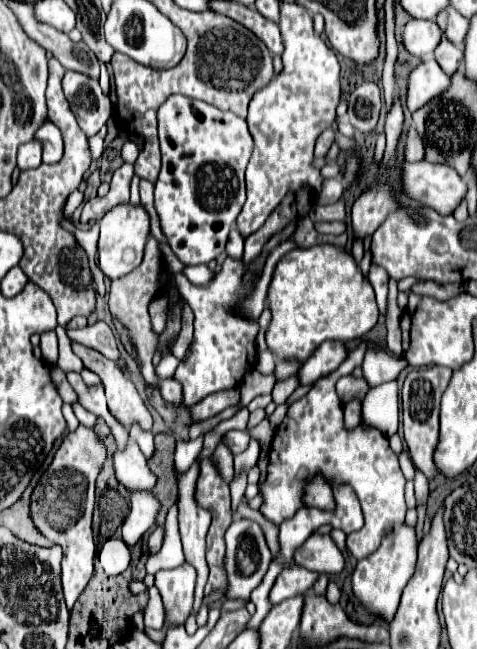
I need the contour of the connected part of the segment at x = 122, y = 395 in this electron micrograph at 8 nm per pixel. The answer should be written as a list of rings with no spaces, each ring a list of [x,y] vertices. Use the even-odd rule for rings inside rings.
[[[71,342],[71,348],[83,360],[85,368],[95,372],[101,378],[111,414],[125,428],[129,428],[133,422],[139,422],[141,428],[151,430],[151,414],[149,414],[143,398],[139,396],[133,382],[117,368],[117,364],[107,360],[101,352],[97,352],[89,346]]]

